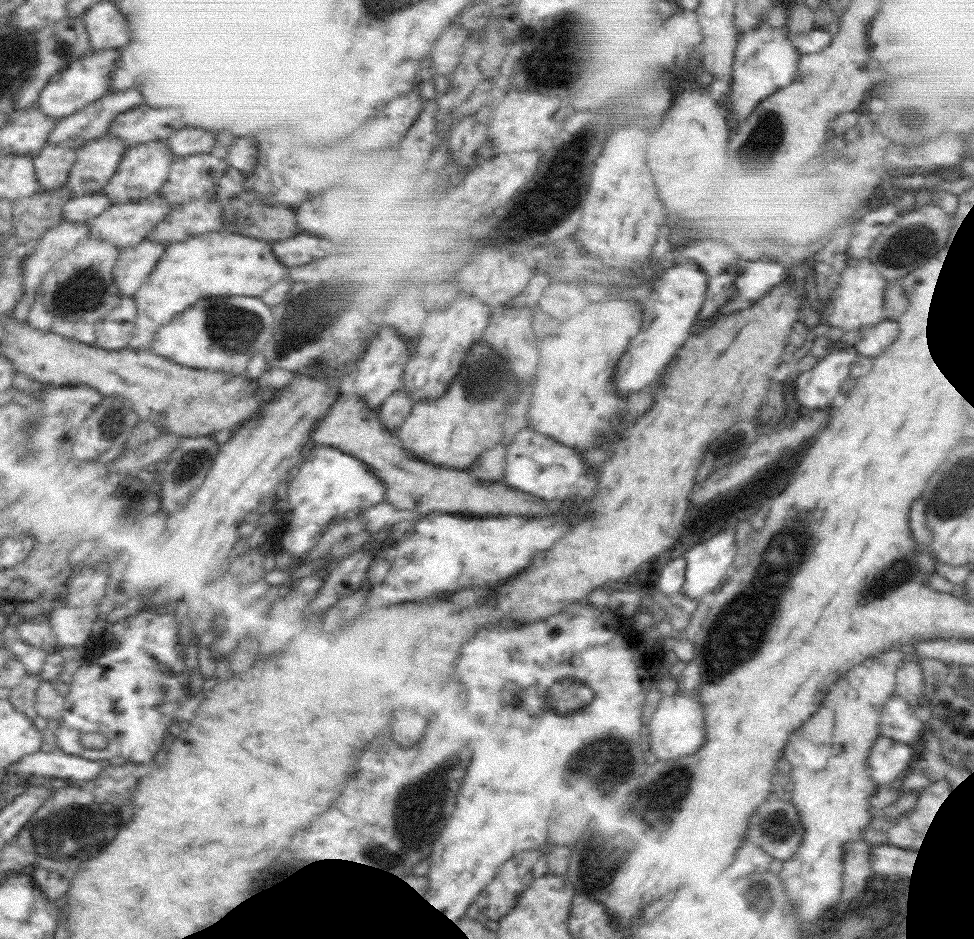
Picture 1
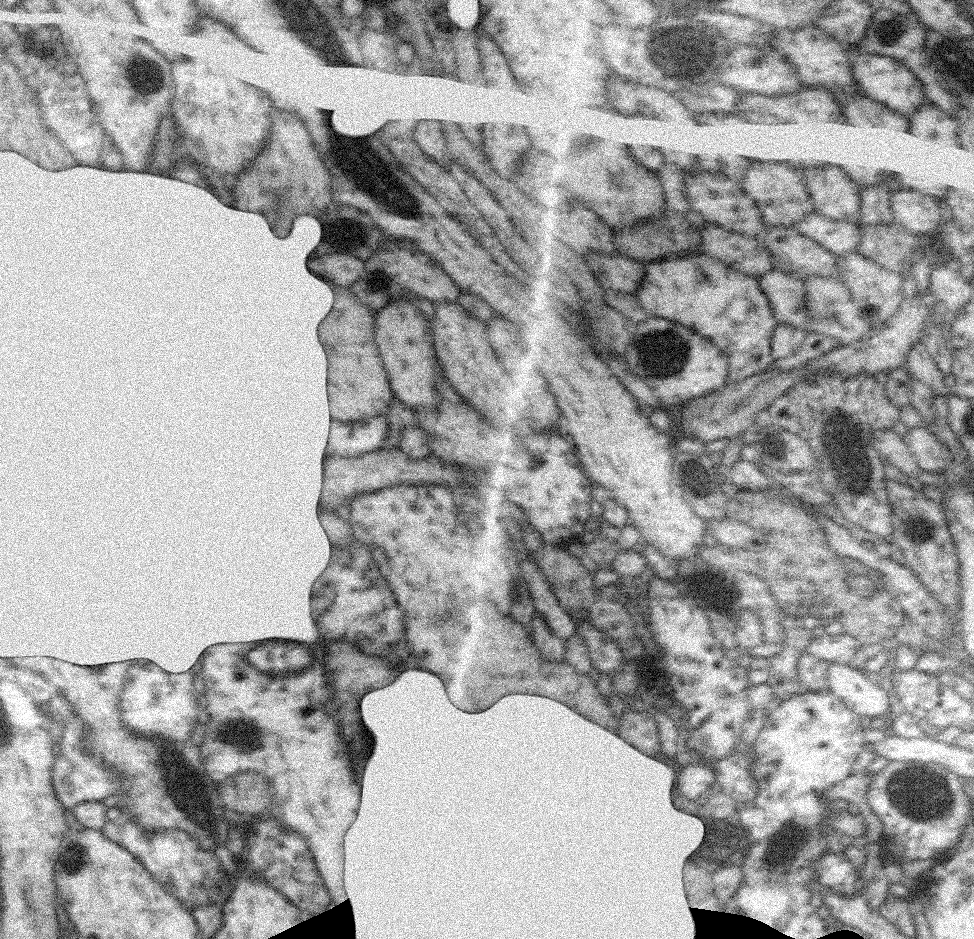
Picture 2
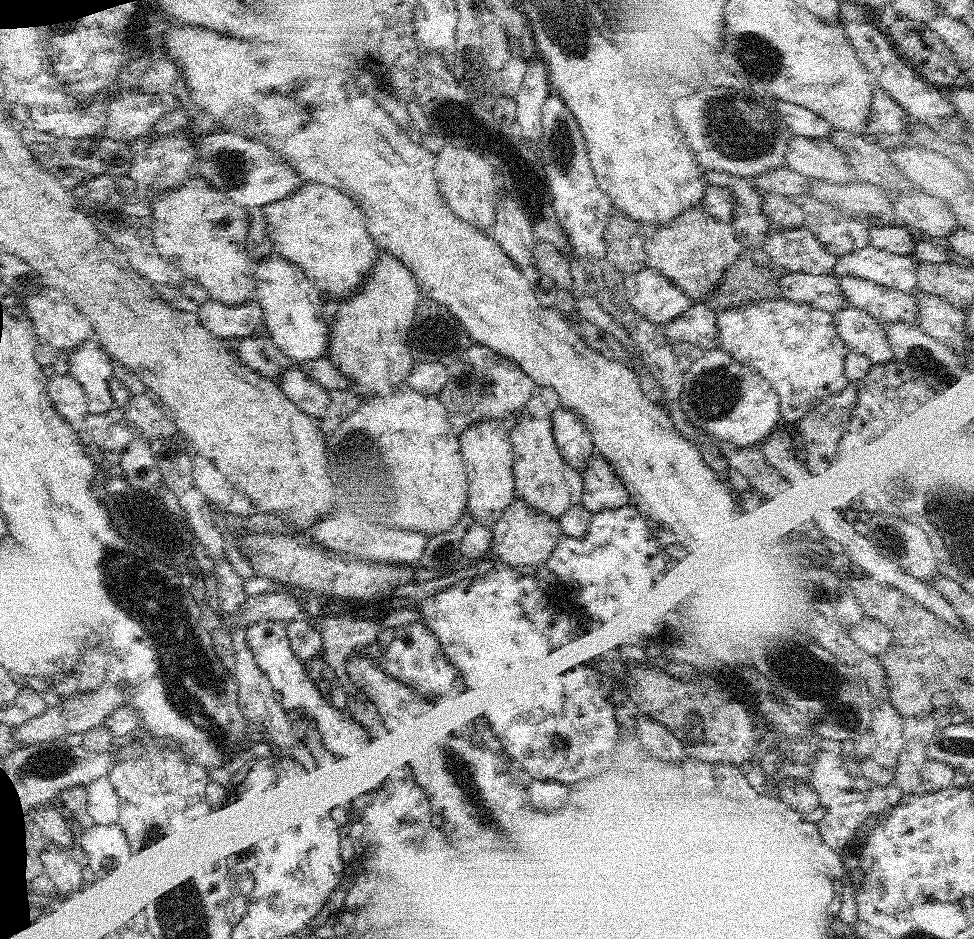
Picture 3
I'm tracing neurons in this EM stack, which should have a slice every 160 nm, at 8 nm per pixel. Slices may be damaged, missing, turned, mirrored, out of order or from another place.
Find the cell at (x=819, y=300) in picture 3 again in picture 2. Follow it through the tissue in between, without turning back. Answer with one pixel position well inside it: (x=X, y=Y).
(x=743, y=252)

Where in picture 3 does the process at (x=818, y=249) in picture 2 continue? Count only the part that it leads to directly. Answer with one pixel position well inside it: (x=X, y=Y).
(x=885, y=303)

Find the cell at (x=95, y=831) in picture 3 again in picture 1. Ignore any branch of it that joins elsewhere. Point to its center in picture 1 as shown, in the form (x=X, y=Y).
(x=889, y=758)

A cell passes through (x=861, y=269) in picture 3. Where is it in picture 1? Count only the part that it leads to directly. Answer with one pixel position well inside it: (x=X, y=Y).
(x=85, y=209)

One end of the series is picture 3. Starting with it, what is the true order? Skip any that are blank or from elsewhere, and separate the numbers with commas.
3, 2, 1

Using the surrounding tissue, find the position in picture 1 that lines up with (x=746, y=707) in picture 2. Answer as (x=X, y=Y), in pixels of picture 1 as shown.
(x=59, y=711)

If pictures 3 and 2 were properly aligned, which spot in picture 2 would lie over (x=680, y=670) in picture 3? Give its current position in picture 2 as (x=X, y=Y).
(x=585, y=572)

